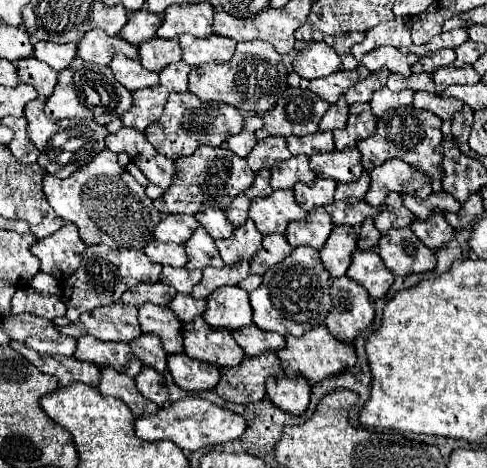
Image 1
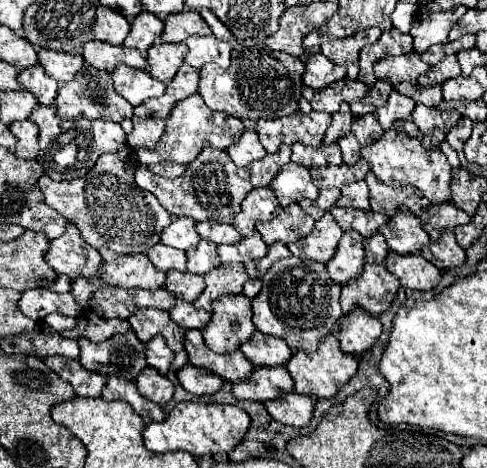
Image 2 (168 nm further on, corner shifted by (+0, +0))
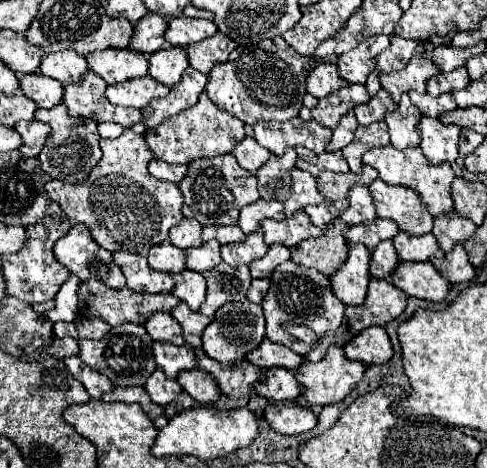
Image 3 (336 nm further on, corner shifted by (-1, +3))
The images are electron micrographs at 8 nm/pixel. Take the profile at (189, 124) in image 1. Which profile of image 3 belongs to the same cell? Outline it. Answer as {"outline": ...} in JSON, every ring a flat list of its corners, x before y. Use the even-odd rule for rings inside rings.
{"outline":[[201,93,197,105,165,119,159,127,155,127,155,131,145,133,145,141,153,153,153,159,161,159,169,165,185,165,197,157,215,157,231,153,233,145,237,145,243,137,245,133,241,119,215,107,205,93]]}

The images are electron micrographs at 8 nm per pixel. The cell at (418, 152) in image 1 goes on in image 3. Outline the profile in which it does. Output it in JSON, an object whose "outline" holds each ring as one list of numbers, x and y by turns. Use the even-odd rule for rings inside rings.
{"outline":[[393,145,375,147,363,155,363,163,375,167,379,171,379,177,387,185,403,185,403,187,411,187,411,189,419,191,423,197,423,203,427,203,427,209,431,211,433,217,453,209,453,199,451,199,449,189,451,189,451,181,455,179,455,173,453,173,451,165,449,163,441,163,441,165,429,163,425,159,425,155,421,153,421,147,409,147,405,151,401,151]]}

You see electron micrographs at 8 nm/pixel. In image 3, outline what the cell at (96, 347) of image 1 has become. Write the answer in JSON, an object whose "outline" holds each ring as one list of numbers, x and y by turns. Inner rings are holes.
{"outline":[[121,323,109,331,99,341,91,339,79,339,79,357,83,363,87,363,91,369,103,373,113,381,113,385,145,385,145,379,157,369,155,359,153,359,153,349,151,349,151,339,145,331,143,325,137,323]]}

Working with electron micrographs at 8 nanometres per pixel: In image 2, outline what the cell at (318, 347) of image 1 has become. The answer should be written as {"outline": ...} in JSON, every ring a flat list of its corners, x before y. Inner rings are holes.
{"outline":[[326,334,322,340,320,340,320,346,316,352,312,354,306,354,302,350,296,350,290,358,290,362,286,364,290,376,294,378,294,390,298,394,308,394,316,400,322,400,322,398,334,398,338,394,338,390,348,384,348,380,356,374,358,370,358,358,356,356,350,356,350,354,344,354,338,346,338,340,336,336,332,334]]}

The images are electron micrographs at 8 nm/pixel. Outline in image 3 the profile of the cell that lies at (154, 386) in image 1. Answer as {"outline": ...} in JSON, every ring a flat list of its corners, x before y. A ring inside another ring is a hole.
{"outline":[[155,369,153,375,147,379,145,389,149,393,149,397,157,403,157,405,167,405,171,401,175,401,179,397,179,393,183,391,179,387,179,383,175,379,169,379,161,369]]}

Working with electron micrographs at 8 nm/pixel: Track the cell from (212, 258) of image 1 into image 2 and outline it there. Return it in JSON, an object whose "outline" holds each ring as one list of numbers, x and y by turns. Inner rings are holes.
{"outline":[[200,240,198,246,188,250,186,258,188,258,188,272,192,274,206,274,222,264,216,252,216,244,206,240]]}

